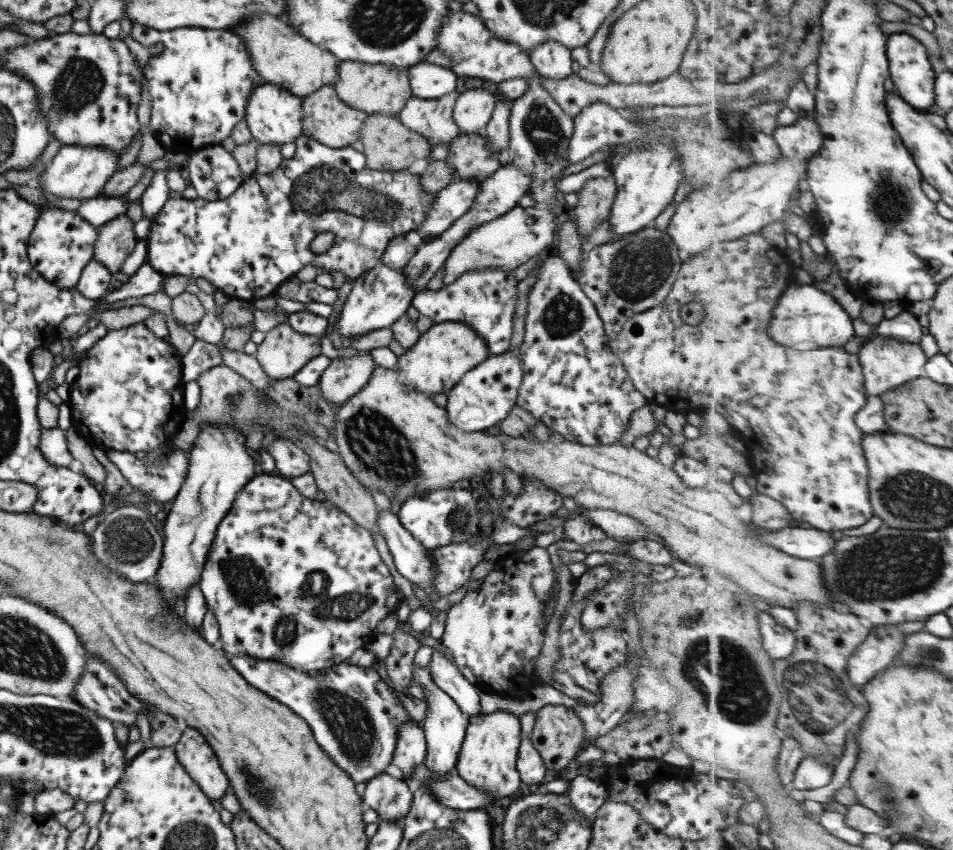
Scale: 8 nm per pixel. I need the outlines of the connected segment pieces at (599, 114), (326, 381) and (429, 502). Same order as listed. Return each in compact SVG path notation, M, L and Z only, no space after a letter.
M593 102L587 104L585 108L579 111L573 118L574 126L572 135L569 137L569 144L567 147L566 164L575 164L579 160L588 160L588 157L599 150L601 146L612 146L613 144L623 144L629 140L637 140L639 137L645 137L652 130L651 125L643 125L643 123L633 124L622 113L613 110L611 106L603 104L603 102Z
M367 351L349 358L339 356L330 360L329 366L317 380L317 386L327 401L341 406L365 387L365 382L369 380L375 368L376 364Z
M469 488L429 490L424 496L403 500L397 512L399 523L426 549L465 542L479 532L479 507Z

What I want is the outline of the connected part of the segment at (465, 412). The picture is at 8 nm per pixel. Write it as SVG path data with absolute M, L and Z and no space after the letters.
M516 350L489 355L486 360L469 370L446 393L447 404L443 407L447 419L465 432L483 431L497 426L511 408L516 406L517 390L521 387L523 370Z

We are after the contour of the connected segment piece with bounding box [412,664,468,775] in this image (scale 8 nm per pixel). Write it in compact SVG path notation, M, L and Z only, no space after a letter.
M414 664L412 679L413 682L417 682L423 688L424 701L427 704L425 717L421 721L426 748L423 765L427 767L429 775L445 775L455 766L462 740L465 738L464 734L468 724L468 717L459 710L459 707L447 694L443 693L433 683L427 666L419 667Z

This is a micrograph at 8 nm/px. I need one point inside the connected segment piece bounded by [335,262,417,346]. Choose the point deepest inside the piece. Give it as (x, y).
(377, 297)

